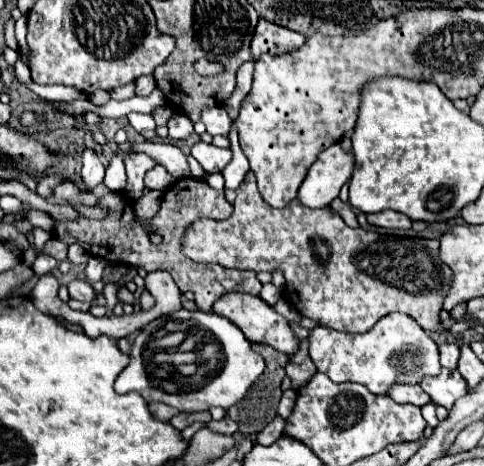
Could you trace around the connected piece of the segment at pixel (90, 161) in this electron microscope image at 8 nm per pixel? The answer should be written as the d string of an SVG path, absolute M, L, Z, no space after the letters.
M85 149L83 153L83 169L81 169L81 181L83 193L91 193L105 177L105 167L99 163L97 155L93 149Z

